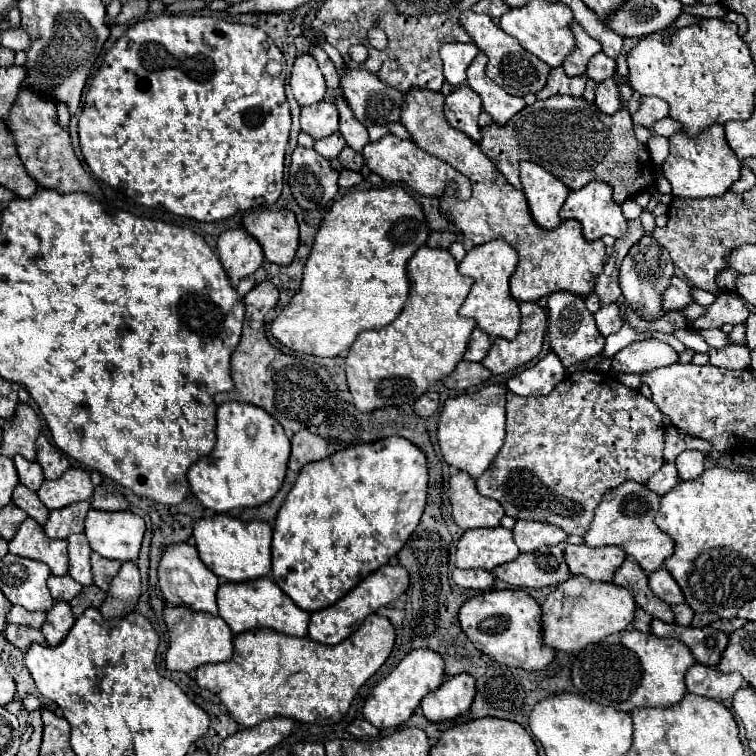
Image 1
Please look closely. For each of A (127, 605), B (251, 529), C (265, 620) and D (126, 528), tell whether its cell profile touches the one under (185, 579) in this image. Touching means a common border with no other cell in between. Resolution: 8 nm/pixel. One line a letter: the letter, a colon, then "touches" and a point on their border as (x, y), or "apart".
A: apart
B: touches (204, 563)
C: touches (216, 600)
D: apart

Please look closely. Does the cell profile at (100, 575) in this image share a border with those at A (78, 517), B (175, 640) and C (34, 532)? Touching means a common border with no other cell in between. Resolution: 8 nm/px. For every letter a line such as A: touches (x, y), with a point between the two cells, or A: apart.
A: apart
B: apart
C: apart

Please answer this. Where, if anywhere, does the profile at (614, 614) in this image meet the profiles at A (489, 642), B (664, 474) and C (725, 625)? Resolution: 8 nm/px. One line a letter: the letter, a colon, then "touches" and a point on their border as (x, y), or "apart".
A: touches (541, 631)
B: apart
C: apart

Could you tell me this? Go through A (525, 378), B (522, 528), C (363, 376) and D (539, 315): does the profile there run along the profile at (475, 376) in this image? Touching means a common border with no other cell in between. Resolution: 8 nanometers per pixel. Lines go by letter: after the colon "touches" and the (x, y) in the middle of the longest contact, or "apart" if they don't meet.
A: apart
B: apart
C: touches (453, 370)
D: touches (486, 368)

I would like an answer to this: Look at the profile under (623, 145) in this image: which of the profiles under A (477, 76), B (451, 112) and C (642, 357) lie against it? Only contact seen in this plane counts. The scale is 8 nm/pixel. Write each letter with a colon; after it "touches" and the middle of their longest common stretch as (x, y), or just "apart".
A: touches (510, 119)
B: touches (481, 135)
C: apart

